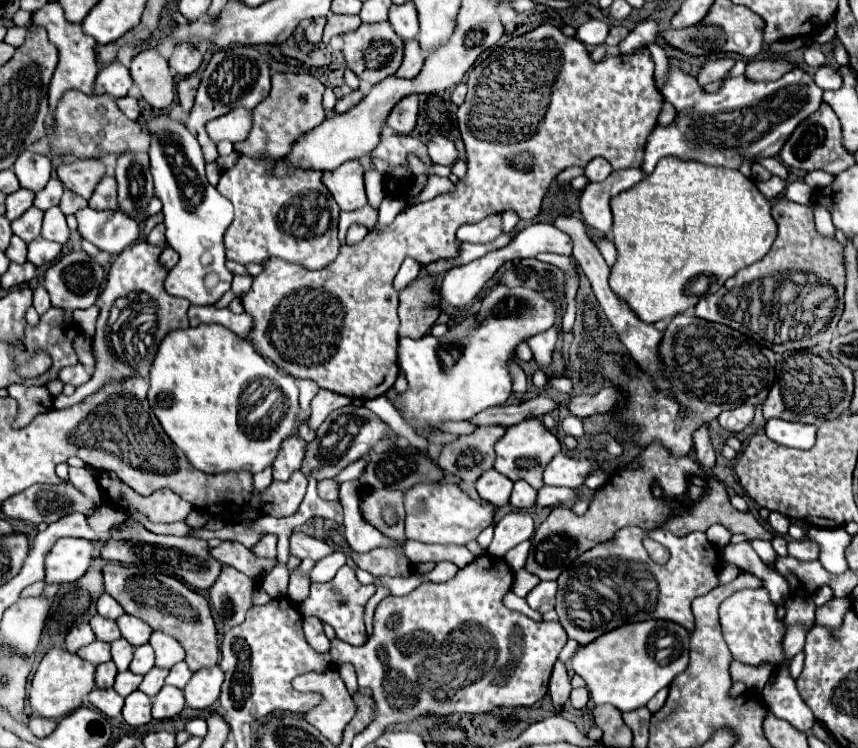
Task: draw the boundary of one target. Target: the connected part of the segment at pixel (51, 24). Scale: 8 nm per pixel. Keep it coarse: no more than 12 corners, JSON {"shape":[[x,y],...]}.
{"shape":[[58,2],[34,12],[58,46],[50,114],[68,90],[94,92],[96,40],[68,22]]}

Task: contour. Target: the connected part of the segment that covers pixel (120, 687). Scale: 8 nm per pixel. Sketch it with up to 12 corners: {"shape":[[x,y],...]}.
{"shape":[[130,670],[116,674],[114,690],[120,696],[138,690],[142,676]]}

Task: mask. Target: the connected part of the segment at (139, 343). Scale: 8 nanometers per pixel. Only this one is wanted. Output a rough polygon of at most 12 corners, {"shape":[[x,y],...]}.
{"shape":[[128,246],[110,266],[94,336],[96,370],[54,408],[104,382],[148,378],[162,338],[188,326],[162,290],[166,248]]}

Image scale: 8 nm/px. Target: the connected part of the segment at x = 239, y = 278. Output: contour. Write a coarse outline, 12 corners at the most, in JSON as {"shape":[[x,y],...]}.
{"shape":[[234,275],[231,289],[241,297],[250,289],[252,277]]}

